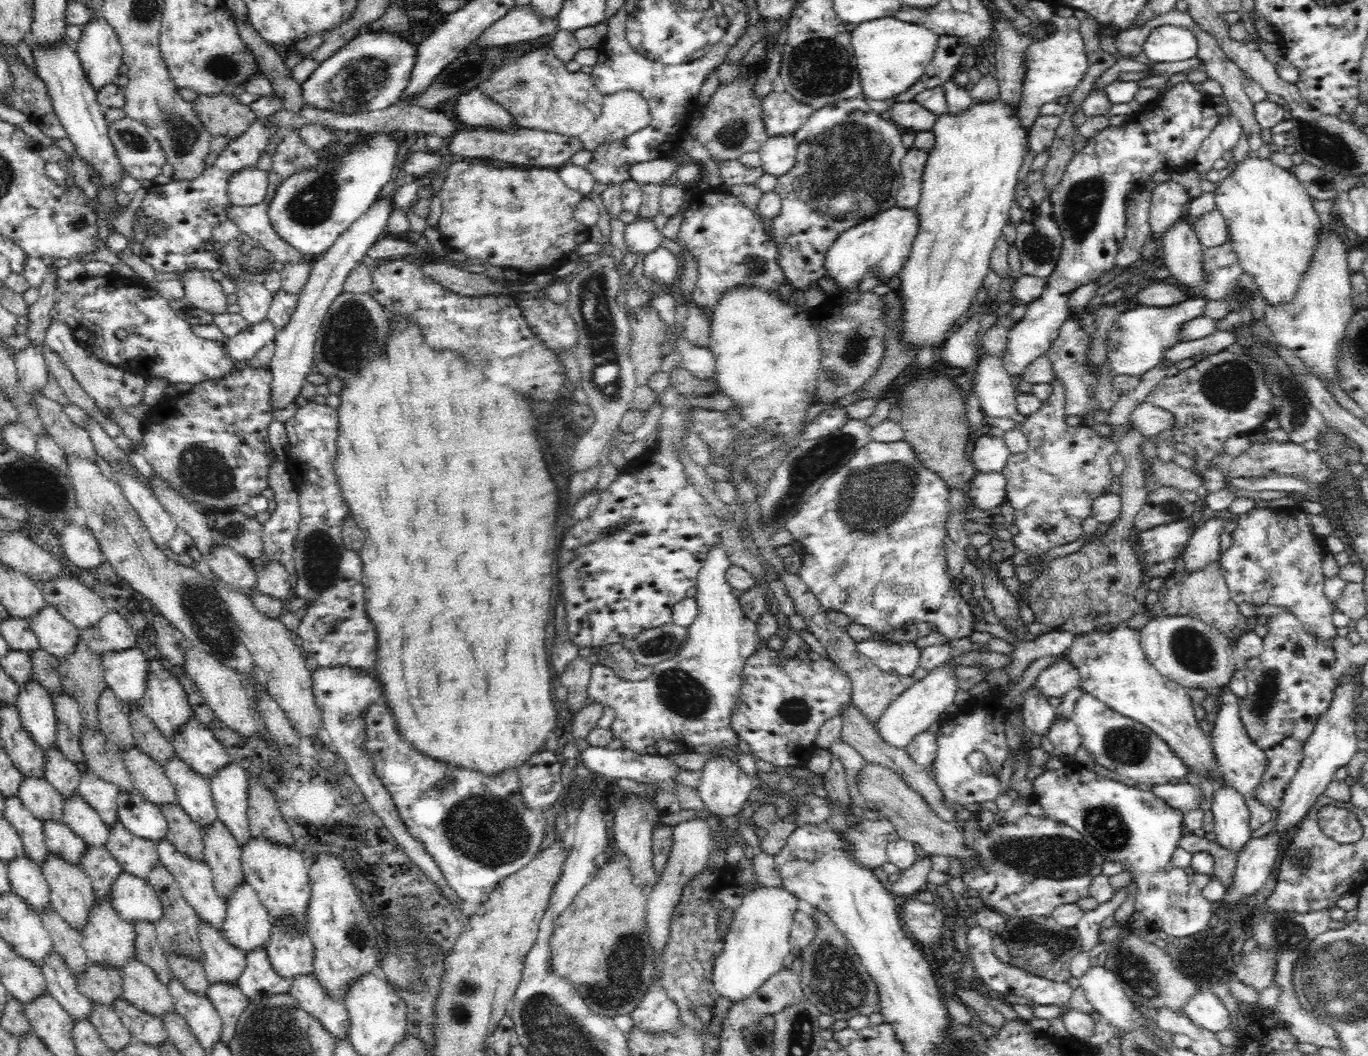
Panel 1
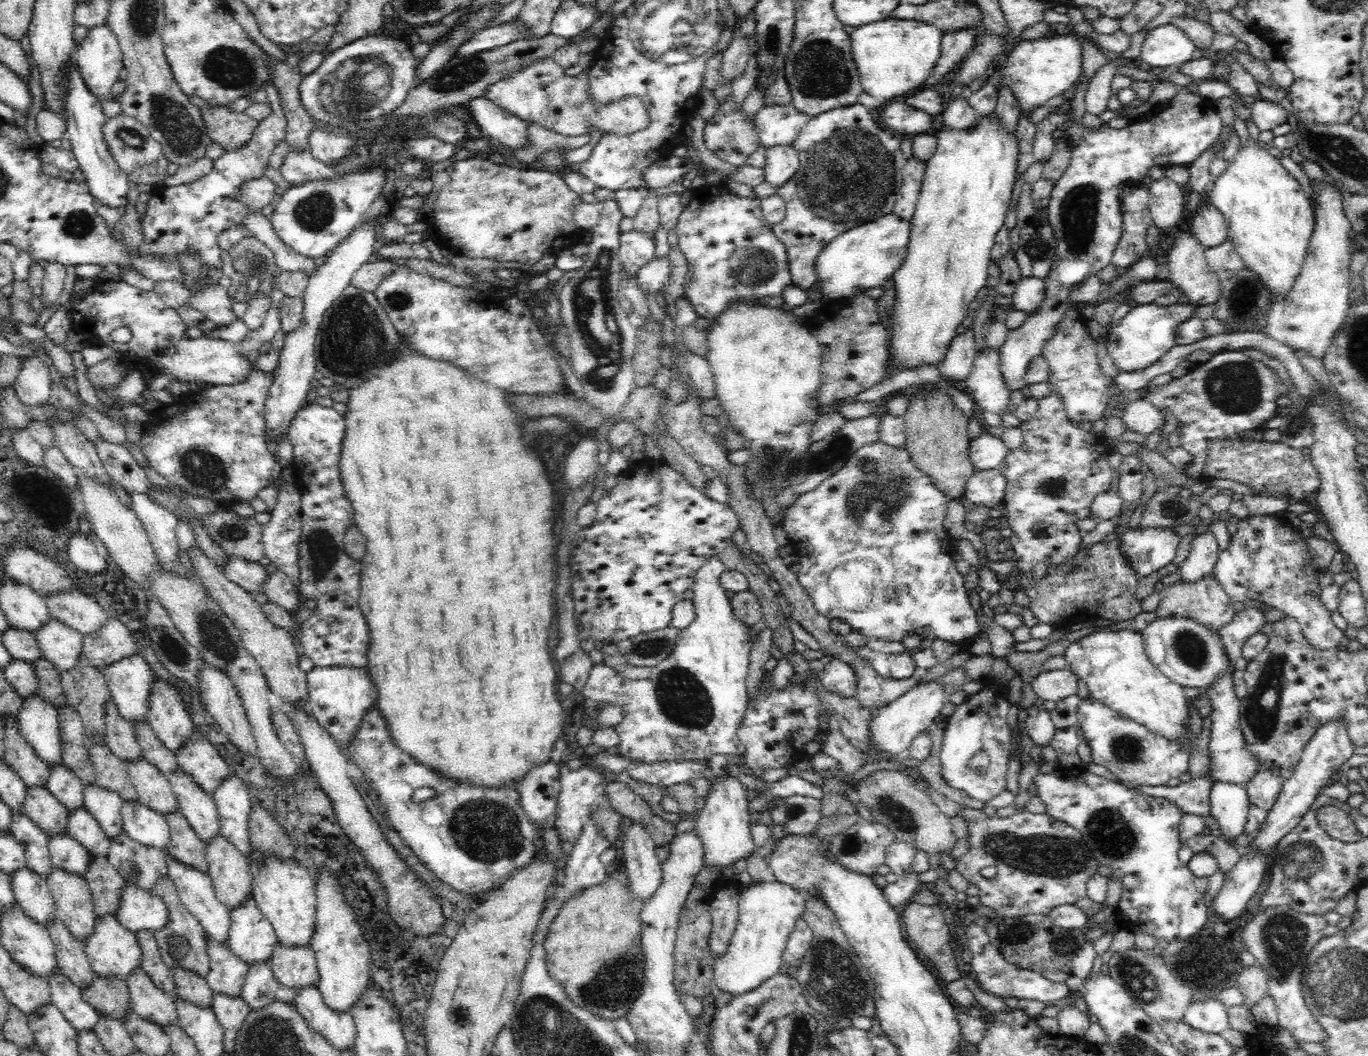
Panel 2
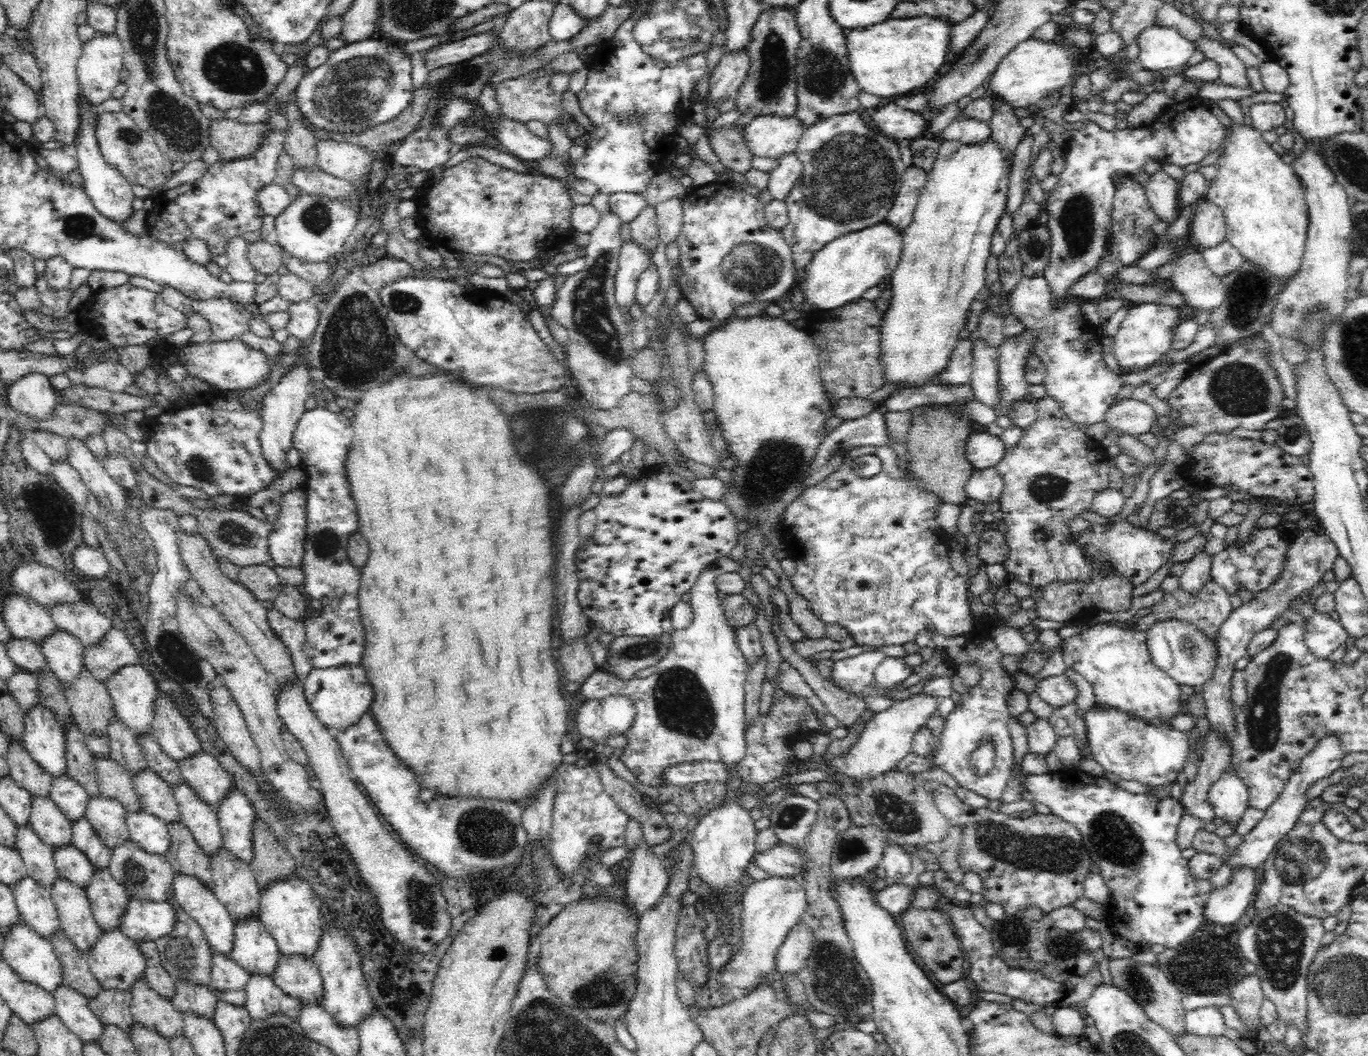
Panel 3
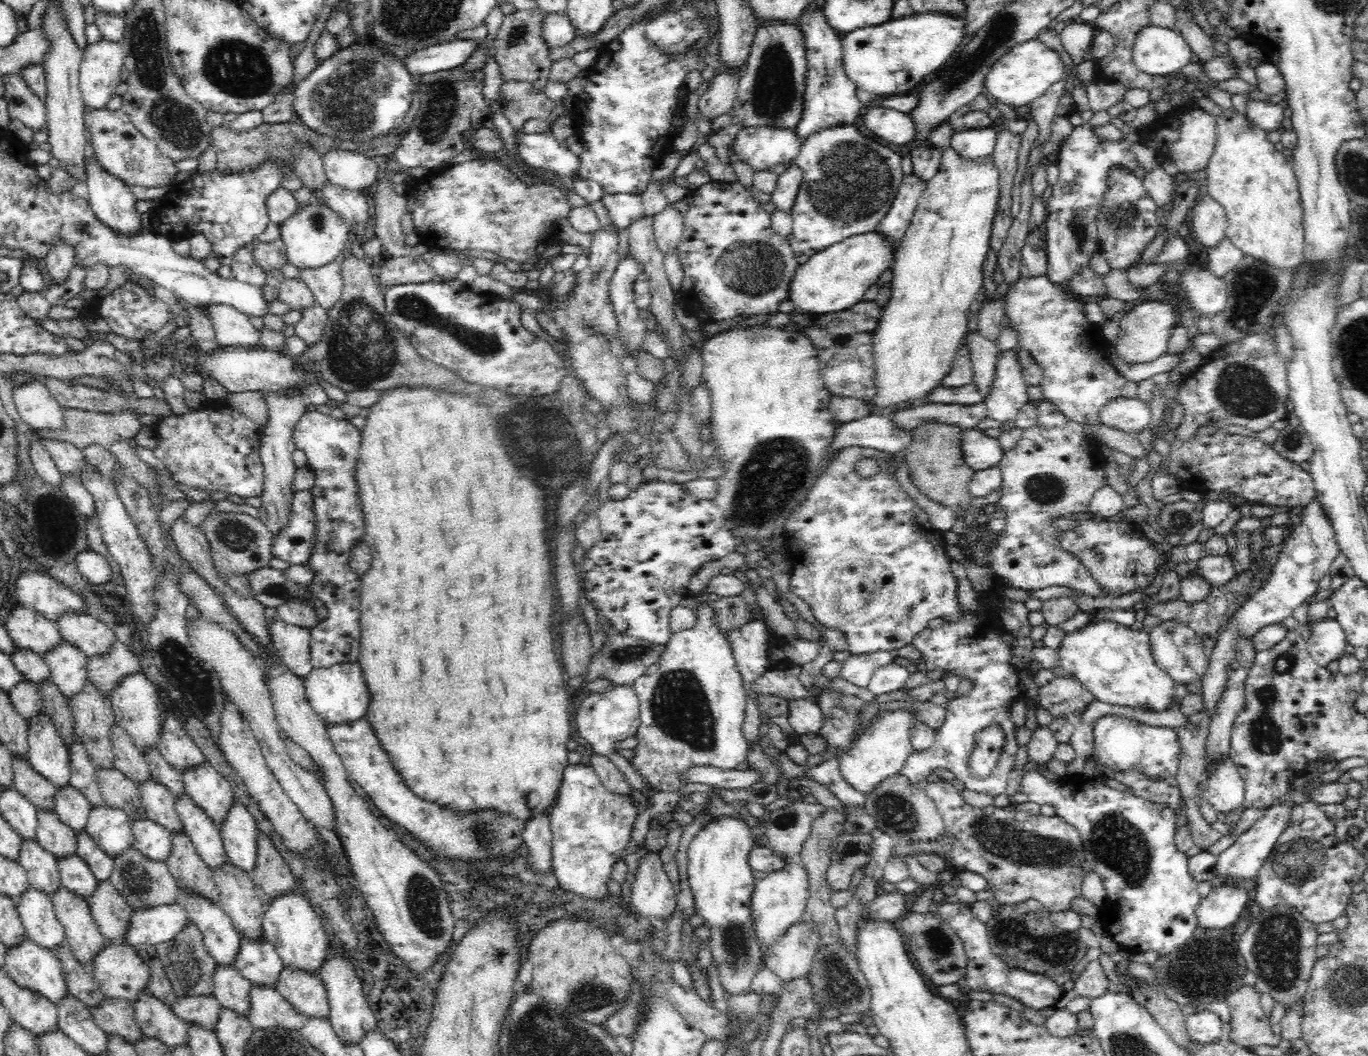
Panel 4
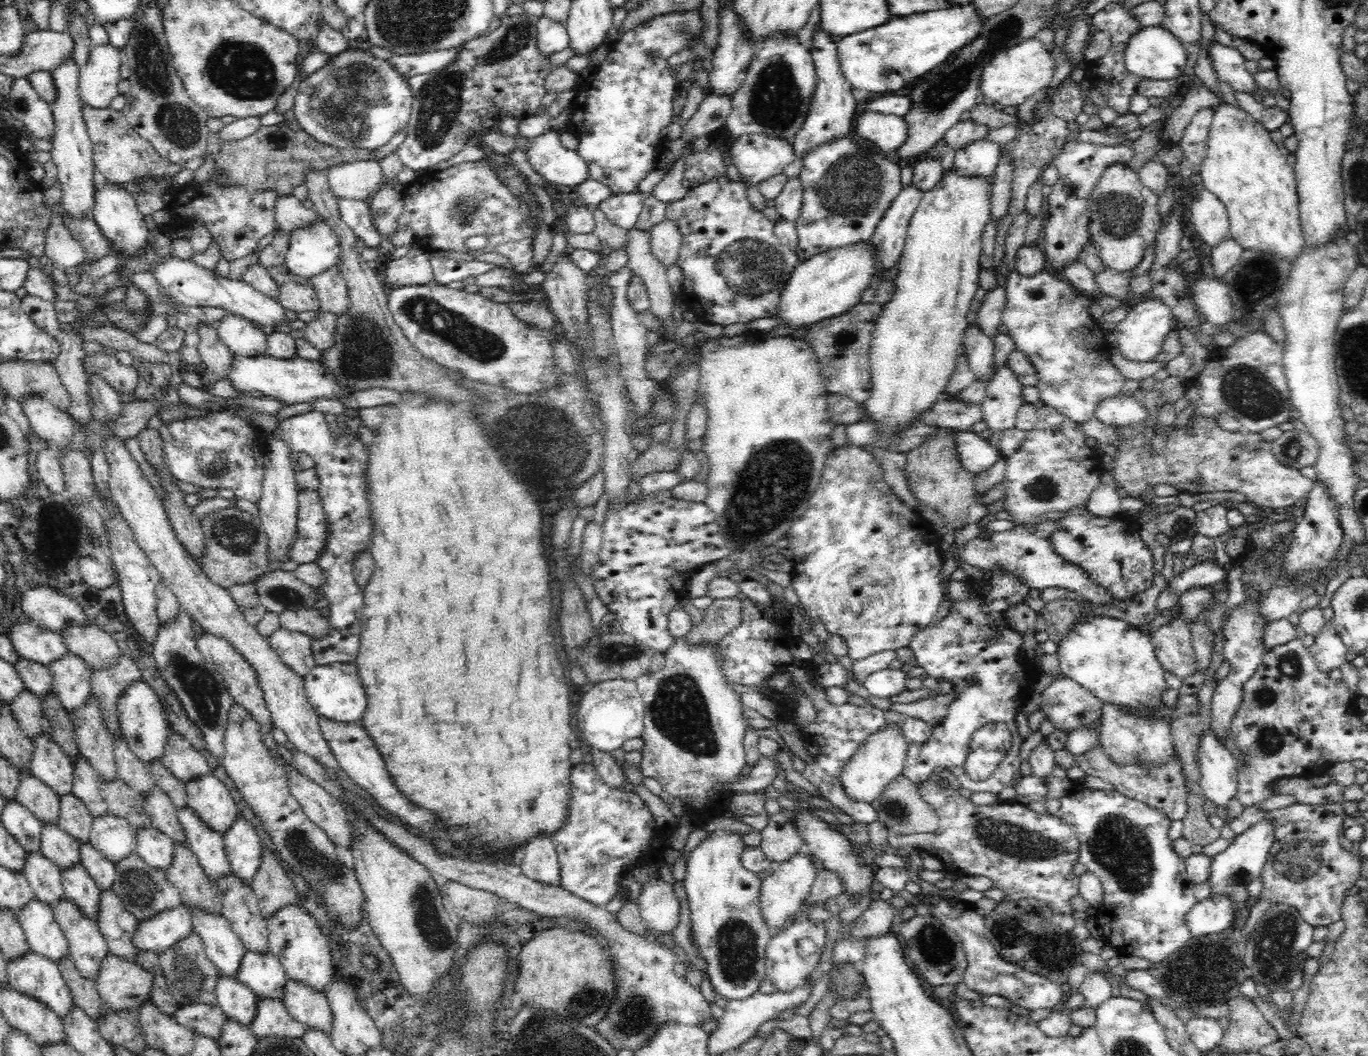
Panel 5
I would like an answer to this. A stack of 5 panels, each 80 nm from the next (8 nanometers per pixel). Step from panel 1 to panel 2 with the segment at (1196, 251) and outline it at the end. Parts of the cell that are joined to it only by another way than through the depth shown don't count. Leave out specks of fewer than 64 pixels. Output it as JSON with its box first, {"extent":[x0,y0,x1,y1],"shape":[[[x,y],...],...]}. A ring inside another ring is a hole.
{"extent":[1168,230,1221,306],"shape":[[[1179,230],[1170,238],[1170,250],[1168,250],[1168,268],[1170,282],[1176,285],[1182,292],[1184,300],[1196,306],[1215,304],[1221,295],[1221,281],[1209,269],[1205,259],[1205,248],[1193,238],[1188,230]]]}

